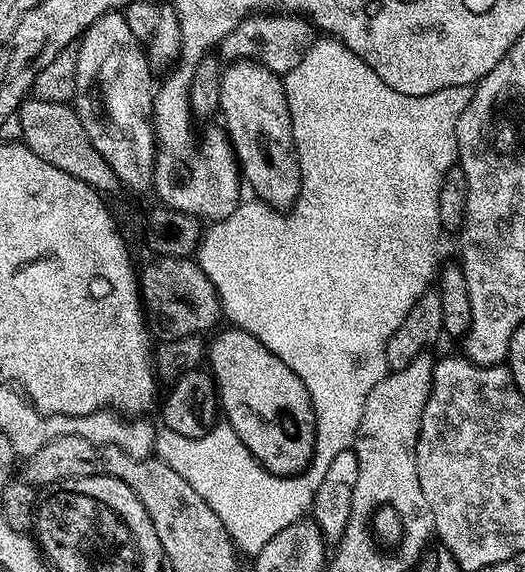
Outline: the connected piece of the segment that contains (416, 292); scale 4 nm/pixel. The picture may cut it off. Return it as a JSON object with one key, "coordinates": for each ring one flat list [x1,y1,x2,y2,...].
{"coordinates":[[333,38,318,39,311,43,310,49,304,54,304,58,300,58,300,66,296,66,290,72,285,73,284,76,288,114,292,118,294,153,298,155,298,165,302,175,300,194,296,198,294,207,286,211,275,210,257,198,250,198,250,201,247,199,245,202,239,203,238,209,226,220,215,220,203,231,202,240,198,243,196,253,196,263,203,274,212,282,212,286,222,303,225,319,233,327,242,328,248,334,255,336,260,342,264,342,264,346,268,346,268,350,272,350,272,354,276,354,276,358,280,358,280,362,284,362,284,366,288,366,288,370,292,370,296,374,296,378,300,378,300,382,304,382,314,407,314,453,310,463,307,464,303,472,299,472,296,476,273,476,269,470,259,465,254,455,244,446,244,442,240,442,240,438,222,422,215,423,209,432,205,432,204,435,198,436,194,440,184,438,184,434,176,434,165,427,154,433,154,456,163,460,168,466,172,466,172,470,176,470,176,474,180,474,180,478,184,478,184,482,188,482,188,486,192,486,192,490,196,490,196,494,200,494,200,498,204,498,204,502,208,502,208,506,212,506,212,514,216,514,216,518,220,518,224,530,228,530,228,534,234,542,234,547,239,553,257,554,260,550,264,550,264,546,268,546,268,542,272,542,272,538,276,538,276,534,280,534,280,530,284,530,287,526,292,526,297,520,303,519,314,507,314,495,316,490,320,490,320,482,324,478,324,473,328,471,328,465,342,451,352,447,356,434,360,430,360,418,364,418,364,402,368,402,368,394,372,394,372,388,368,388,368,386,366,388,346,386,344,374,348,376,350,368,358,368,352,360,354,358,360,360,362,354,370,350,370,346,372,346,370,342,376,342,376,346,380,346,380,348,372,348,372,350,386,350,388,338,392,338,392,334,396,334,396,326,400,326,400,322,404,322,404,318,408,318,408,310,412,310,412,306,416,306,416,302,431,287,432,281,435,279,436,269,440,264,440,261,438,262,438,236,440,237,442,232,440,226,440,186,444,182,448,170,455,167,458,159,456,126,460,122,460,114,464,114,464,106,468,106,468,102,474,93,474,88,465,84,464,86,452,86,444,90,436,90,432,94,424,94,423,96,400,94,396,90,392,90,392,86,385,84,360,57,352,54,352,50,348,50,348,46,344,46,339,40]]}

